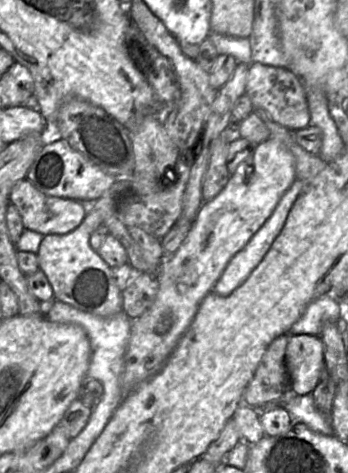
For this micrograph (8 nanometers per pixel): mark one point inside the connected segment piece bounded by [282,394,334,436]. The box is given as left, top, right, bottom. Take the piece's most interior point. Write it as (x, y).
(301, 408)

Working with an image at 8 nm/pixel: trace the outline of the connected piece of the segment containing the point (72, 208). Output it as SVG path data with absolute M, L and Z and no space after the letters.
M27 178L17 182L10 193L10 203L19 211L23 226L42 235L66 234L77 228L87 214L89 205L77 200L47 196L39 191Z

